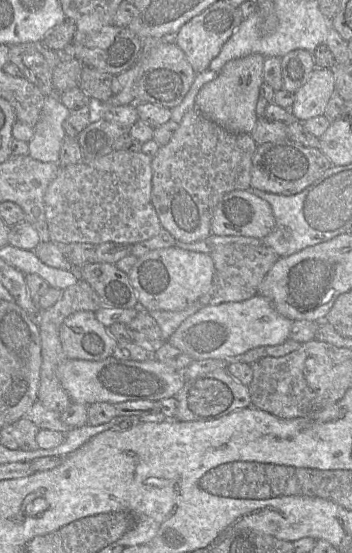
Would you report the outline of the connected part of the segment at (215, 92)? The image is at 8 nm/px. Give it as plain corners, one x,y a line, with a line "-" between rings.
260,54
229,61
217,77
199,90
195,108
205,117
233,133
251,134
257,122
256,105
260,87
263,84
263,64
265,58

